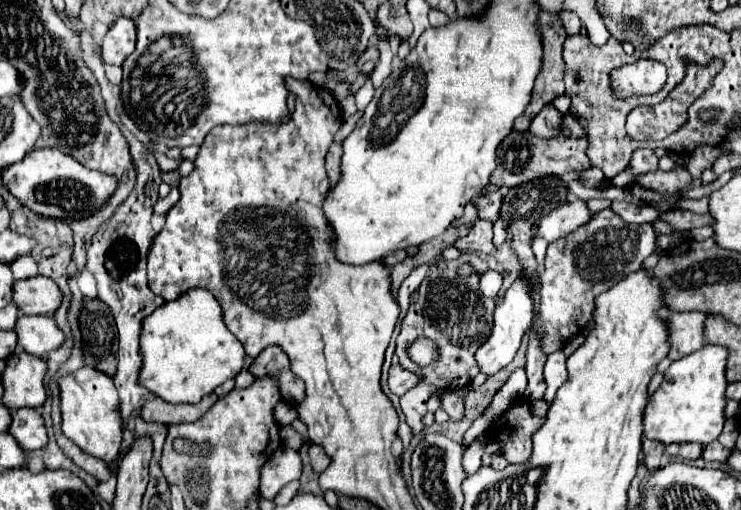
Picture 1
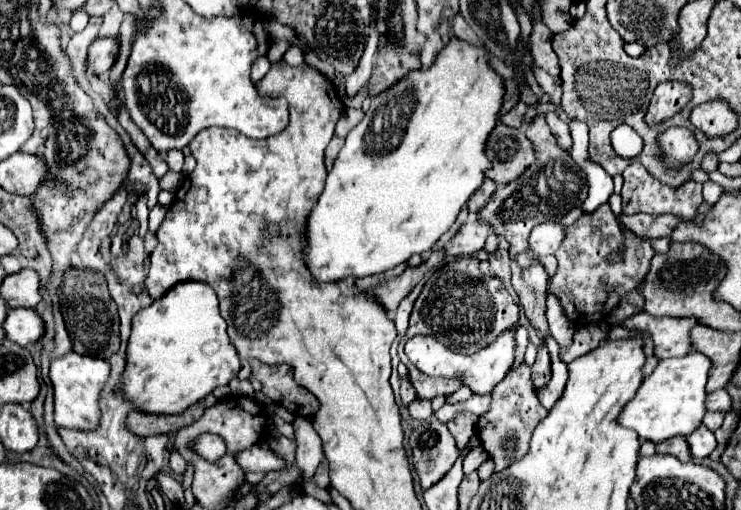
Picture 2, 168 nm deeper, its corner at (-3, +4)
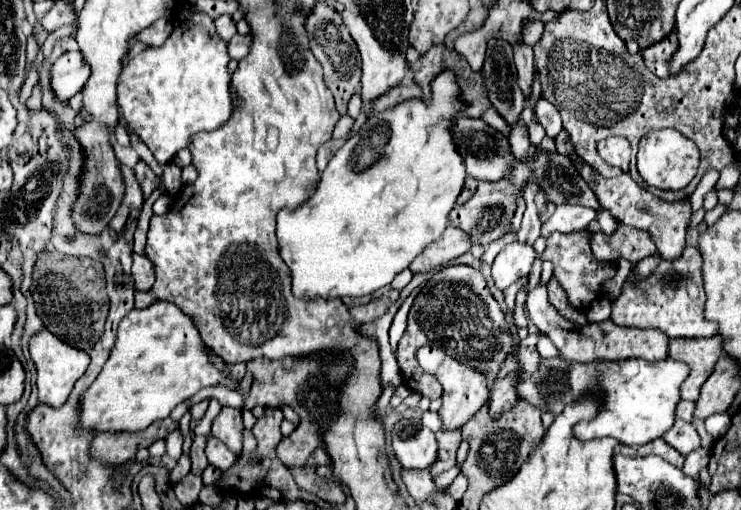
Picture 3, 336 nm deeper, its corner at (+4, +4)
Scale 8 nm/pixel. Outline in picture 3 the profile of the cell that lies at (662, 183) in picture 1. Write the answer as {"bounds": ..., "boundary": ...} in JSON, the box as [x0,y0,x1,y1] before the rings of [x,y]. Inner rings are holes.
{"bounds":[574,160,692,260],"boundary":[[[576,160],[574,162],[576,168],[580,170],[580,174],[584,176],[584,180],[588,182],[588,186],[594,190],[594,194],[598,196],[600,204],[604,208],[610,210],[610,214],[620,222],[620,224],[626,224],[626,226],[634,226],[634,228],[642,228],[642,230],[648,230],[660,256],[664,260],[676,260],[680,258],[682,250],[684,250],[684,238],[686,238],[686,228],[690,224],[690,216],[692,216],[692,204],[690,204],[690,198],[684,198],[680,202],[664,202],[660,198],[656,198],[652,192],[640,188],[632,176],[628,174],[628,170],[622,172],[622,176],[618,178],[600,178],[598,172],[594,172],[592,168],[588,168],[582,160]]]}

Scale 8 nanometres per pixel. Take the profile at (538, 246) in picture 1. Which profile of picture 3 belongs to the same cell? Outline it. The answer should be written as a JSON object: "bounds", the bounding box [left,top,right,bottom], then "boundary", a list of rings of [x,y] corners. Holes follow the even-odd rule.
{"bounds":[526,286,668,362],"boundary":[[[536,286],[528,298],[526,298],[526,310],[530,322],[538,326],[540,332],[544,332],[560,350],[560,356],[568,362],[600,362],[600,360],[626,360],[626,358],[642,358],[648,362],[666,360],[668,358],[668,336],[660,334],[658,330],[640,330],[634,326],[616,326],[610,318],[604,322],[594,322],[588,326],[578,326],[568,320],[564,320],[556,308],[548,302],[546,286]]]}

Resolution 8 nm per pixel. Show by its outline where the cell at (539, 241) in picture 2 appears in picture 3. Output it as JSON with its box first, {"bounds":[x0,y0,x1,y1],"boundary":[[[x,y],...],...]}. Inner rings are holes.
{"bounds":[492,242,536,290],"boundary":[[[512,242],[506,246],[492,264],[492,278],[500,290],[506,290],[520,278],[524,278],[536,260],[536,250],[530,244]]]}

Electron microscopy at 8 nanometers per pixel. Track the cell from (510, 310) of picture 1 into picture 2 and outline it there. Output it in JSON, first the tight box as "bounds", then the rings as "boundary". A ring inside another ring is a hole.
{"bounds":[405,328,515,394],"boundary":[[[513,328],[505,330],[491,346],[479,350],[477,354],[463,356],[453,350],[447,350],[441,342],[435,342],[435,338],[427,336],[415,336],[405,344],[405,354],[409,360],[427,376],[441,376],[441,378],[455,378],[461,382],[461,386],[467,386],[473,394],[491,394],[493,388],[507,376],[509,368],[515,360],[515,348],[513,348]]]}

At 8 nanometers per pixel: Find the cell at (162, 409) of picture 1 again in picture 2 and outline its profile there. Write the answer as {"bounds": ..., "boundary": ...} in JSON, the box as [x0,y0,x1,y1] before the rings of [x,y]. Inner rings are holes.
{"bounds":[127,394,217,438],"boundary":[[[209,394],[207,398],[189,406],[185,412],[173,414],[173,416],[155,416],[155,414],[143,414],[143,412],[131,410],[127,416],[127,430],[137,434],[139,438],[147,438],[147,436],[155,436],[155,434],[175,434],[183,426],[189,426],[195,420],[199,420],[203,416],[203,412],[209,406],[213,406],[215,402],[217,402],[215,396]]]}

